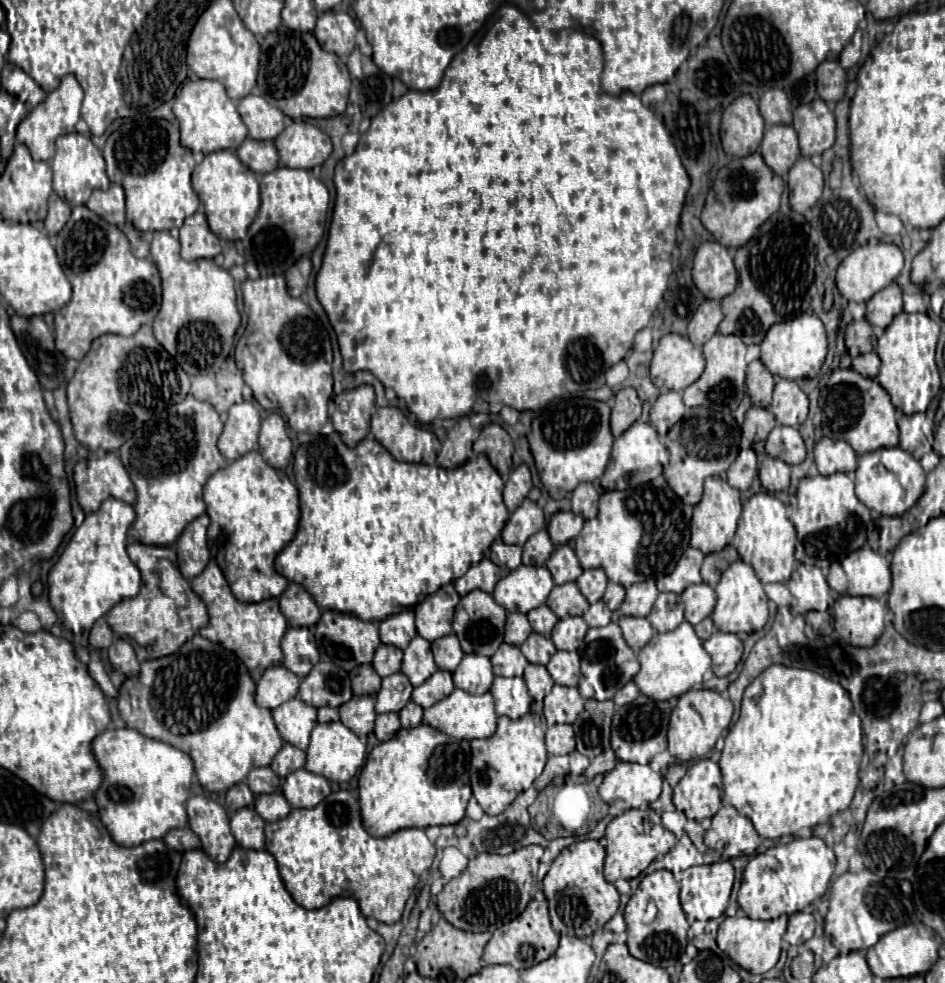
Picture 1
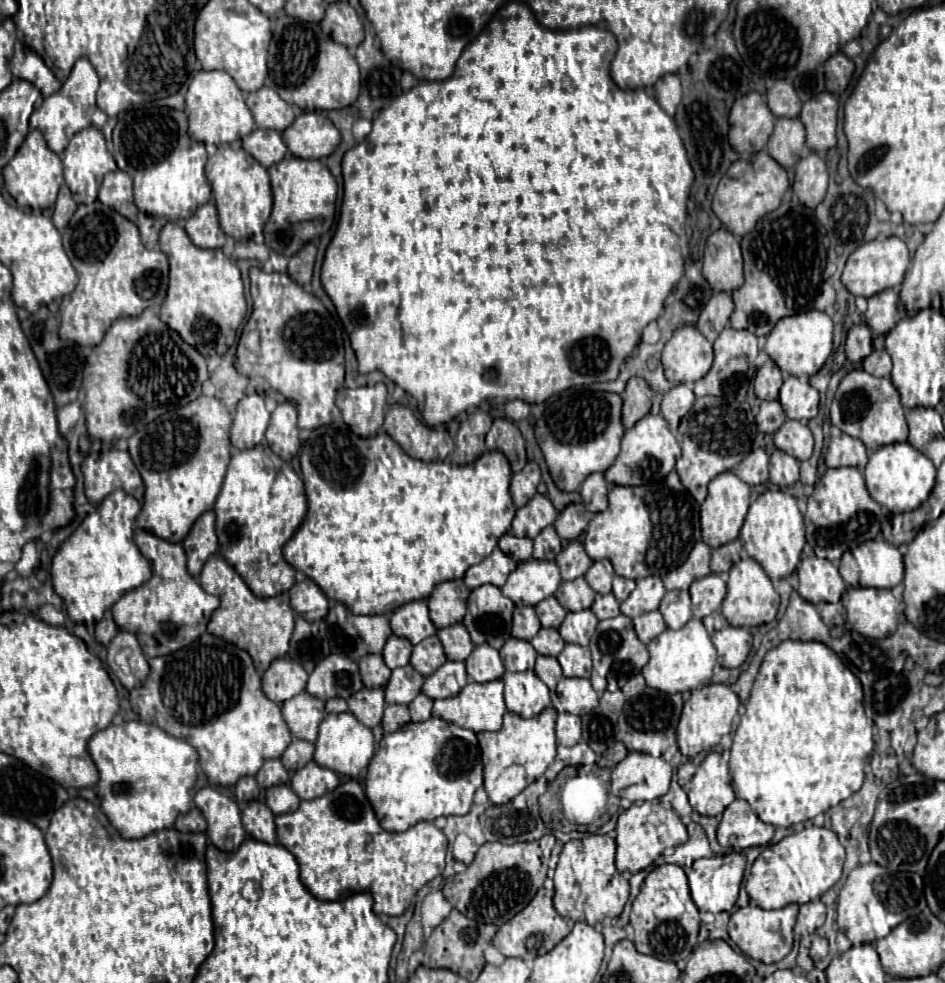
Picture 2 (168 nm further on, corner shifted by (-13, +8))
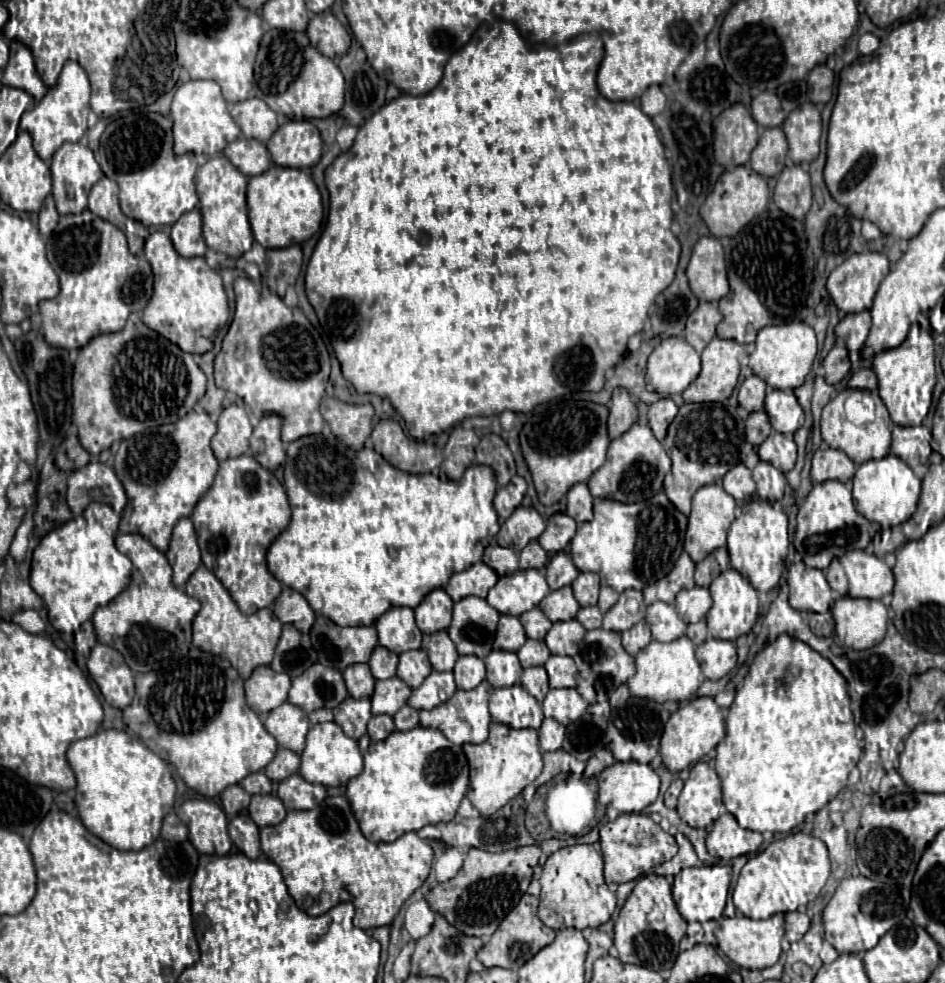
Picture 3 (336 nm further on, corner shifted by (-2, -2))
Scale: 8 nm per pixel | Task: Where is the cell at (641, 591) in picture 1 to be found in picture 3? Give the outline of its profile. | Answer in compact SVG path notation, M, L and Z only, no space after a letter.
M628 588L620 594L620 600L604 614L602 628L624 632L626 628L632 628L646 616L646 604L640 590Z

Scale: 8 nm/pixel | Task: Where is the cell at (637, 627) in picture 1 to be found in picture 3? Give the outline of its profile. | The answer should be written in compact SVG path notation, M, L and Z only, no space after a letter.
M644 620L638 622L636 626L632 626L630 630L622 632L622 646L626 652L630 652L630 656L636 656L650 640L652 640L650 628Z

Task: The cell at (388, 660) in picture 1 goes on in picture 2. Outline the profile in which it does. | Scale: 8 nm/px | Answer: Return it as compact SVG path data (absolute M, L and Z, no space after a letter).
M391 636L383 648L383 658L385 658L385 664L393 670L393 668L399 668L399 666L407 666L409 664L409 656L411 656L411 642L405 640L405 638L399 638L399 636Z

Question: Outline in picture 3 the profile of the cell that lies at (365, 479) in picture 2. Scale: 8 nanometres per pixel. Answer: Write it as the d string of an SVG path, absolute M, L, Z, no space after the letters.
M326 430L326 434L304 436L304 438L290 442L290 446L286 450L284 486L286 486L286 494L290 498L292 522L278 536L278 540L274 540L274 544L268 548L268 568L282 584L302 592L302 596L306 596L306 600L314 608L314 612L328 616L338 626L358 626L358 624L372 626L376 622L376 618L382 616L392 606L416 608L428 592L432 592L436 588L444 588L452 574L462 572L468 566L480 562L482 552L486 550L488 544L492 544L492 540L496 538L496 534L500 530L498 516L496 516L496 510L492 506L498 484L494 478L494 470L490 466L474 464L464 472L464 476L460 480L440 480L434 474L408 474L408 472L394 468L390 462L386 462L378 452L374 452L374 448L368 448L368 456L364 456L364 454L344 446L330 430Z

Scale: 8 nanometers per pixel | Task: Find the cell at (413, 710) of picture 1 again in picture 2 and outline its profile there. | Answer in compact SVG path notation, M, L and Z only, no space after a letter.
M419 694L411 704L409 704L409 712L411 712L411 720L413 722L425 722L431 718L431 708L433 708L433 700L427 698L425 694Z

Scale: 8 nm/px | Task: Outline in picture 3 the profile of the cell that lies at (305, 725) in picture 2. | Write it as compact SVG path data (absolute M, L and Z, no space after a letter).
M286 702L286 704L274 708L266 716L264 726L276 738L280 748L288 748L296 754L302 754L306 732L310 728L308 716L302 708Z

